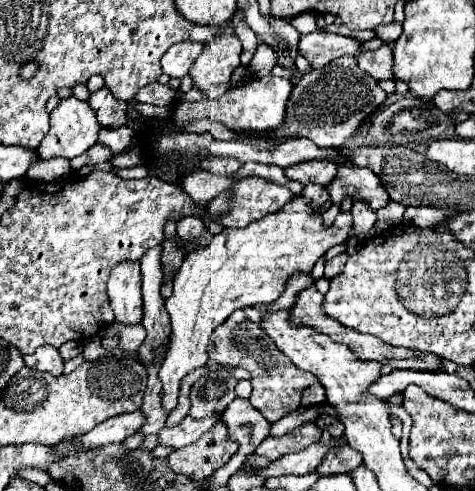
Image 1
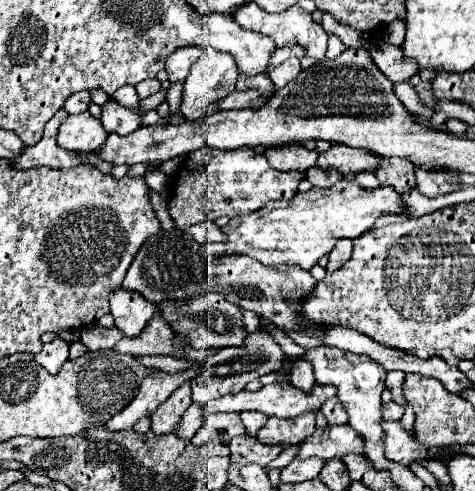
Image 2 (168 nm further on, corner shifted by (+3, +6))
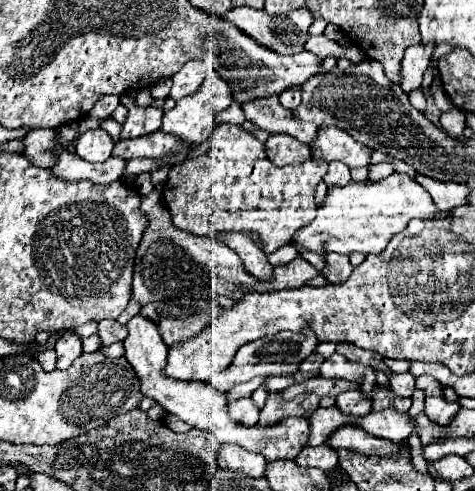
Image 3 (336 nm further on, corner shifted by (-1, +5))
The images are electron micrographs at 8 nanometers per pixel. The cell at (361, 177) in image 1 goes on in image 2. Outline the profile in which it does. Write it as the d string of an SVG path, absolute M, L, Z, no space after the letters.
M333 143L329 151L321 153L317 159L319 167L337 167L341 173L361 173L375 171L379 157L367 149L353 149L341 143Z

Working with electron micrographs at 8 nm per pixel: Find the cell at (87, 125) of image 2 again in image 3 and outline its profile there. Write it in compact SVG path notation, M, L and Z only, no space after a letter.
M95 128L95 130L87 130L77 138L75 152L79 158L87 162L105 162L111 156L113 144L115 144L113 138L105 130Z

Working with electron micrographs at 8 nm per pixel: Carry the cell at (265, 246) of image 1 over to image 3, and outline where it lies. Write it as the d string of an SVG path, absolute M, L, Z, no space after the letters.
M391 174L379 182L349 182L347 186L329 186L327 196L321 206L317 206L317 216L313 222L297 230L293 234L291 246L301 250L311 250L319 256L325 256L327 252L335 254L379 254L385 250L387 242L393 238L393 234L401 232L409 220L421 218L437 218L441 212L433 206L433 200L429 192L417 184L407 174Z

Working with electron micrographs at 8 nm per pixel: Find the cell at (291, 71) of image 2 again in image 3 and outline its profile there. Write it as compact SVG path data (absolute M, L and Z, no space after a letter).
M283 90L279 94L279 102L283 108L295 108L297 102L301 102L301 90Z

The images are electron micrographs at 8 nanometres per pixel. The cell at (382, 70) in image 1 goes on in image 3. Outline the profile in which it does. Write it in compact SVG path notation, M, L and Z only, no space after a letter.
M409 46L405 50L405 56L401 60L401 82L399 86L403 88L403 92L411 92L415 88L421 86L423 74L429 68L429 60L433 54L435 46Z

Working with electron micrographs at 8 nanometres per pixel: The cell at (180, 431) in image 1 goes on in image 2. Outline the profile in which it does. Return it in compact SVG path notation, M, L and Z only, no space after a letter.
M277 383L277 385L265 385L261 387L259 391L251 393L251 391L241 391L241 393L235 393L235 395L229 395L229 397L219 397L219 399L213 399L205 405L205 415L211 415L211 413L229 413L229 411L235 411L235 413L241 413L241 411L261 411L265 415L273 415L273 417L283 417L283 419L293 419L293 417L299 417L299 415L305 415L309 411L319 411L321 405L329 399L329 397L335 397L337 395L337 387L333 385L315 385L313 391L301 391L297 387L293 387L291 383Z

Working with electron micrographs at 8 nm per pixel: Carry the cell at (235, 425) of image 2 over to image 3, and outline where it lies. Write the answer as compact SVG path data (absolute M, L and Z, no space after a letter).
M241 398L229 404L229 414L233 420L241 422L243 426L253 426L259 420L259 408L253 404L251 398Z

